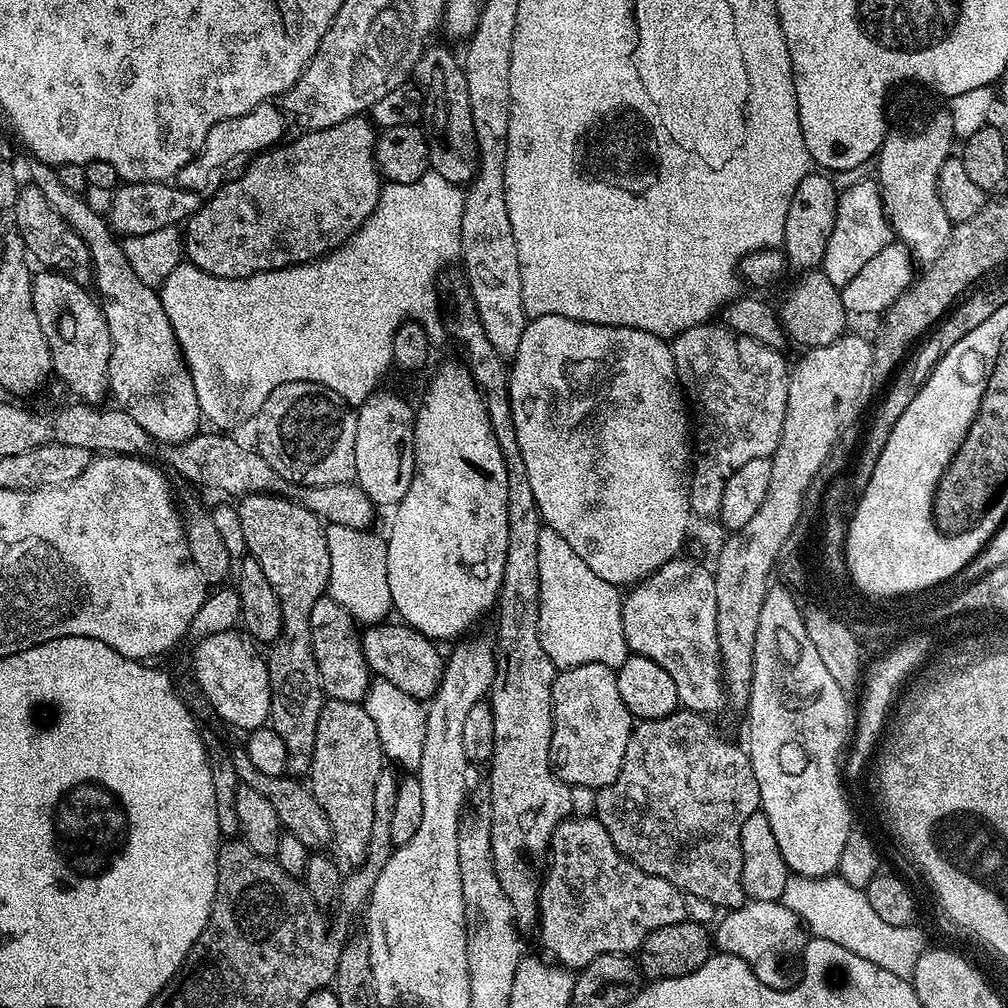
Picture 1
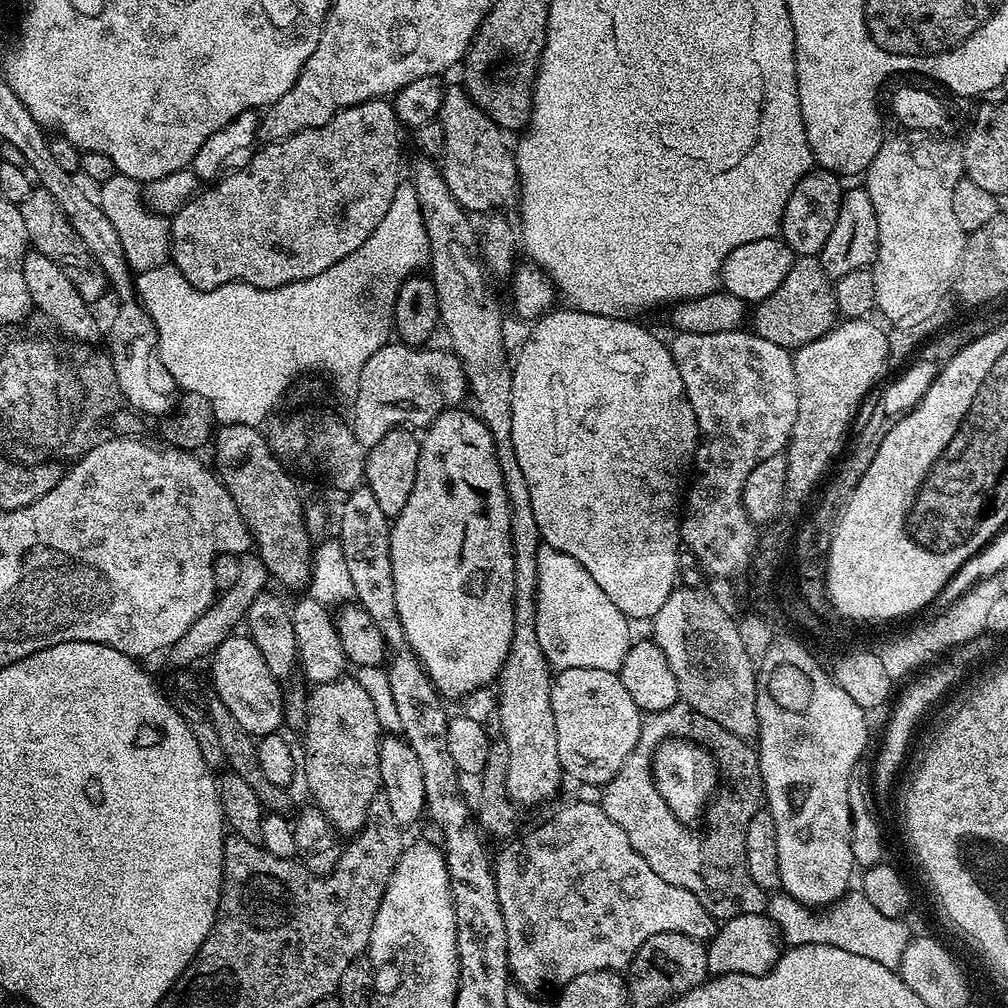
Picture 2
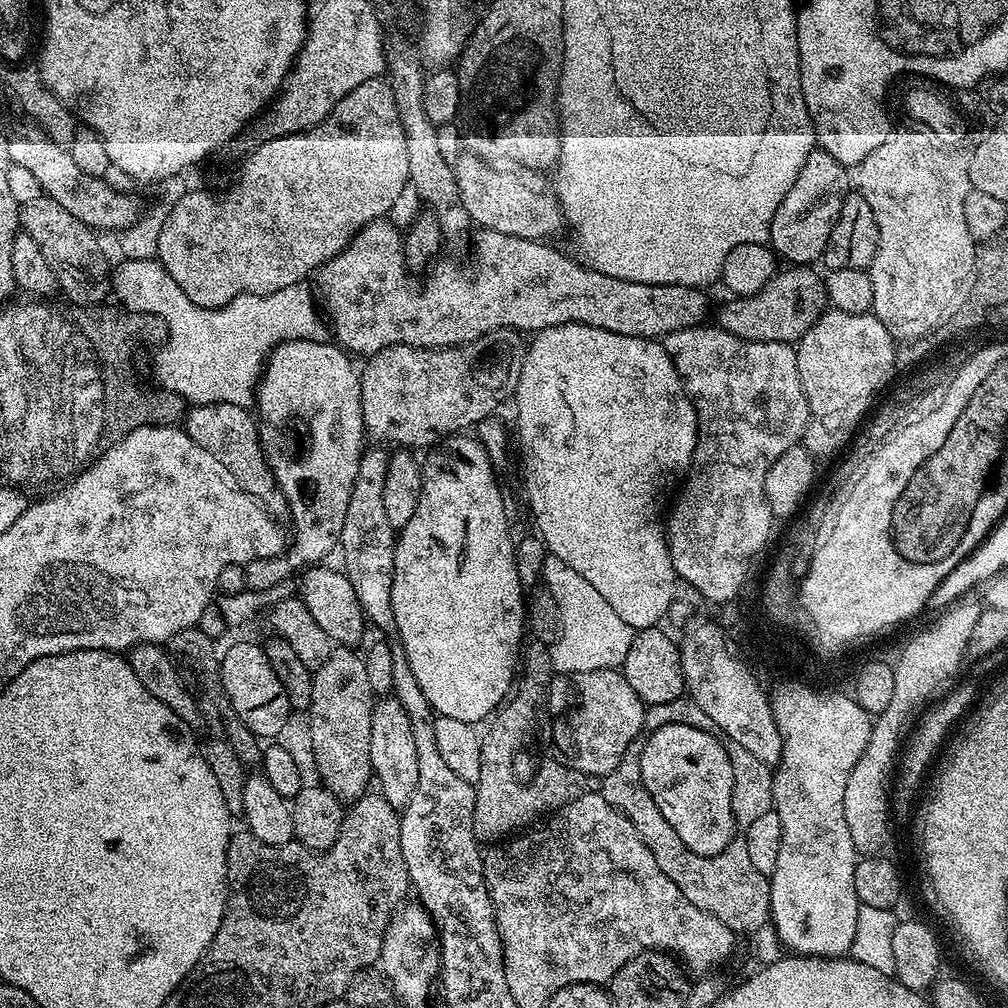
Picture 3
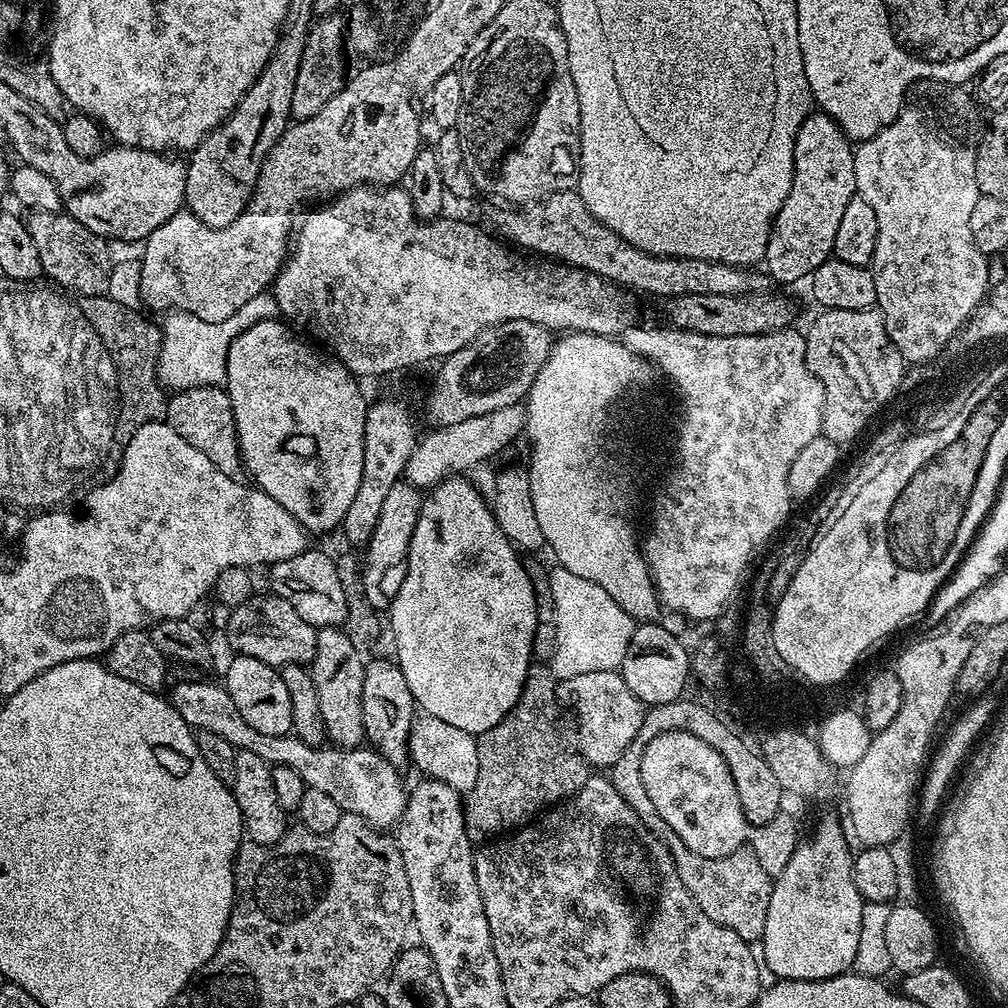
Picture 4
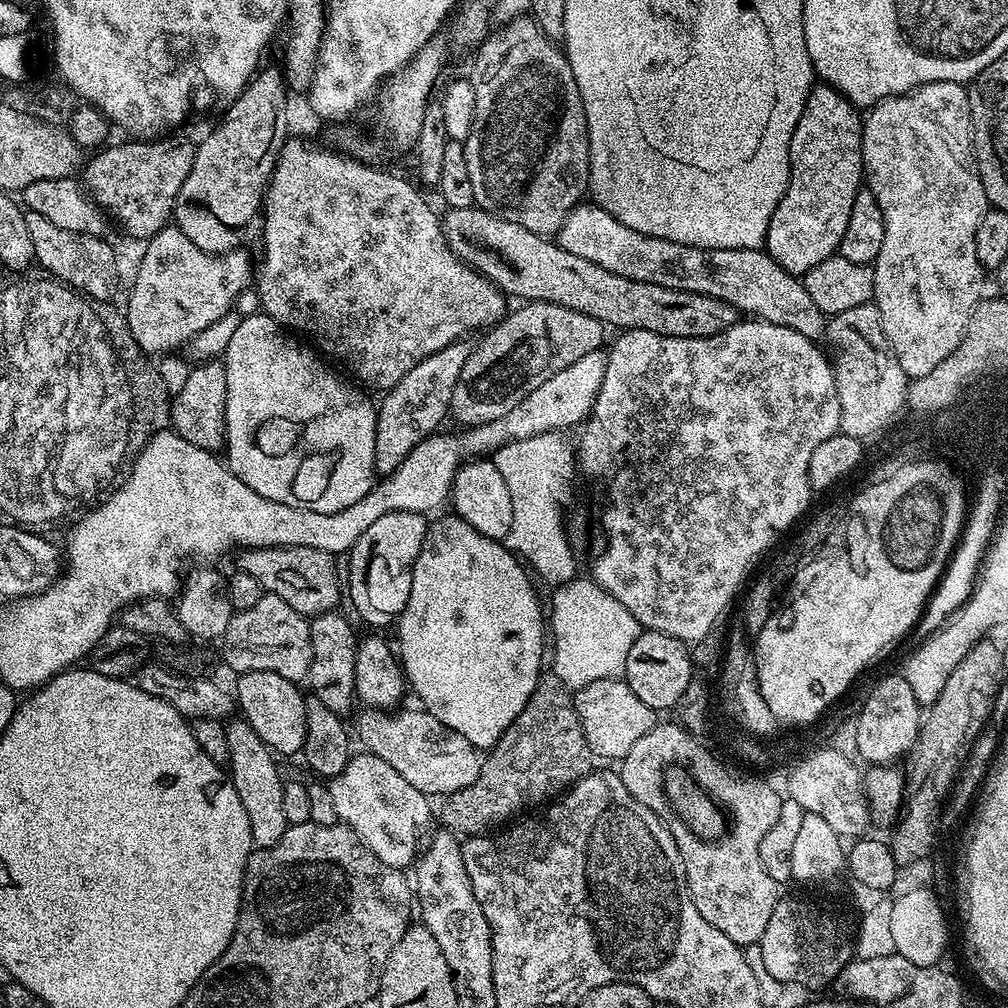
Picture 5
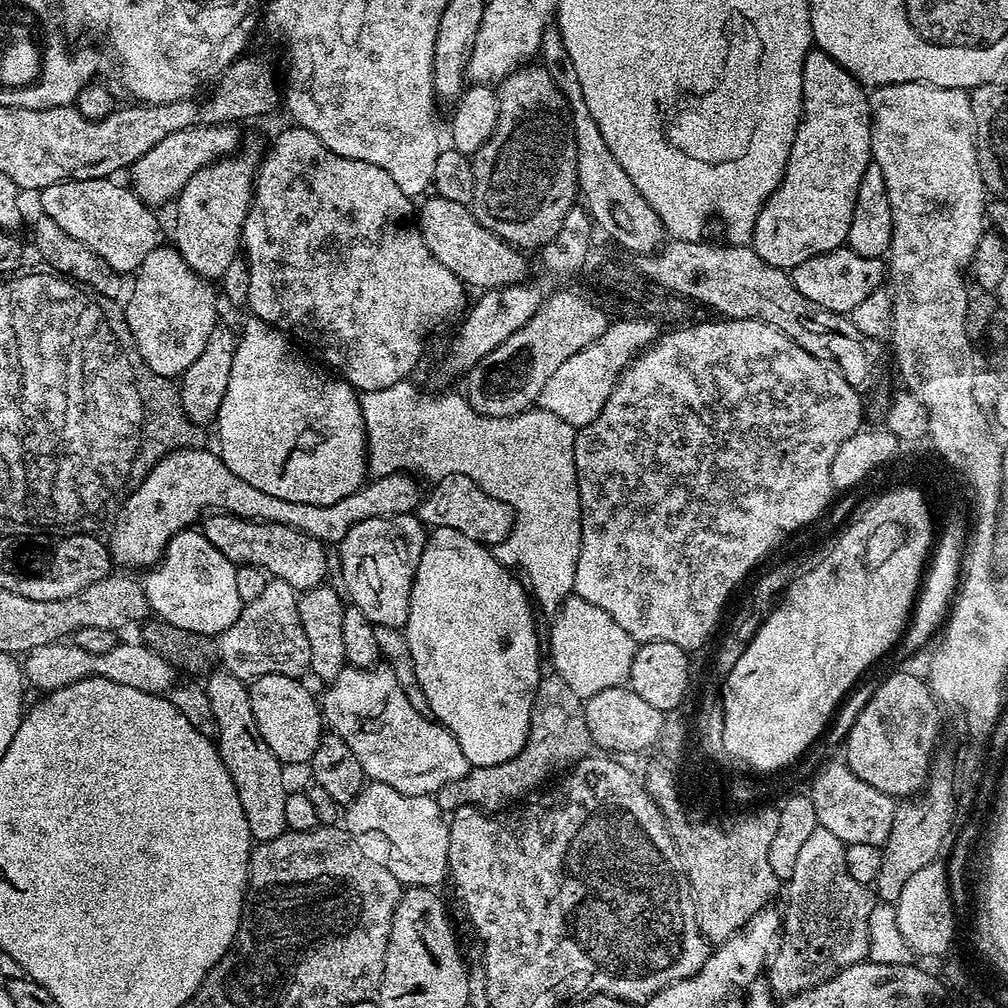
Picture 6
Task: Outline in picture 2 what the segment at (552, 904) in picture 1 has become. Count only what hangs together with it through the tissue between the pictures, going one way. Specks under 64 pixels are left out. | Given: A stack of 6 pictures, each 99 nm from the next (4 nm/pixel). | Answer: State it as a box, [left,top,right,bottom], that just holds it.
[492,800,718,994]

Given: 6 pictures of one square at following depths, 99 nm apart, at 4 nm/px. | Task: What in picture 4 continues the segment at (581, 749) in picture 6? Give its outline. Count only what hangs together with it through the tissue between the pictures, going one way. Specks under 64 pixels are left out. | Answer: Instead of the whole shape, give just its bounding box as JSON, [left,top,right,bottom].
[464,662,590,846]

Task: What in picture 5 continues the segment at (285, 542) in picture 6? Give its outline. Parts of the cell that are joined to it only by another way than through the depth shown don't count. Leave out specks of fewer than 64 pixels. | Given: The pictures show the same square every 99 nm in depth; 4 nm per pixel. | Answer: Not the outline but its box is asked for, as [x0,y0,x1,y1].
[235,546,342,618]

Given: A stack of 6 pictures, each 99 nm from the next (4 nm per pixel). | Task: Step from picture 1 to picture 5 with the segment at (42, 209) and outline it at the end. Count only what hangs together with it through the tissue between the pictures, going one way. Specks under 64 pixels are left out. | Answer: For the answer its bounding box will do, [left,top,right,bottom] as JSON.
[26,212,120,301]

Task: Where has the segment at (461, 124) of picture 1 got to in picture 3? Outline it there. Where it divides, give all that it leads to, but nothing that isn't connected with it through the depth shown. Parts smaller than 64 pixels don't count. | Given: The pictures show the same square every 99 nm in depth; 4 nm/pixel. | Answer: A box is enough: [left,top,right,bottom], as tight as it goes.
[454,154,565,241]

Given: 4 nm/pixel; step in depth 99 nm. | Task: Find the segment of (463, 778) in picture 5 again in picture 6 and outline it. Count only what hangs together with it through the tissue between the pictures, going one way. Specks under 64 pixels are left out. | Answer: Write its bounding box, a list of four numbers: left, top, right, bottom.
[322,662,470,796]

